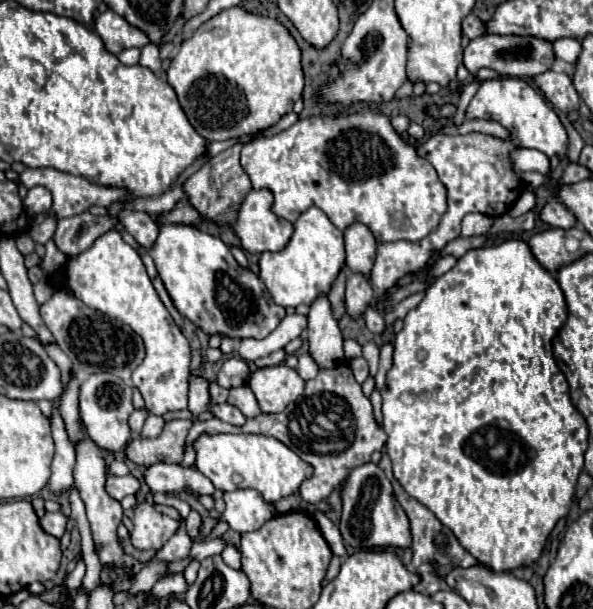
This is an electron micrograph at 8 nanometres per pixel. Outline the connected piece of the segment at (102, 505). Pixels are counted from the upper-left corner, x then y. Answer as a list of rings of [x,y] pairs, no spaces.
[[[86,434],[82,440],[78,440],[74,444],[74,448],[76,448],[74,488],[80,492],[80,498],[86,504],[86,514],[88,514],[88,522],[92,526],[92,536],[94,536],[94,542],[100,546],[100,550],[98,550],[100,562],[104,566],[114,566],[116,560],[120,560],[124,556],[124,550],[122,550],[122,546],[118,542],[118,534],[116,534],[116,528],[122,522],[122,506],[118,500],[110,498],[104,488],[108,472],[106,472],[106,460],[102,456],[102,448],[98,448]]]

